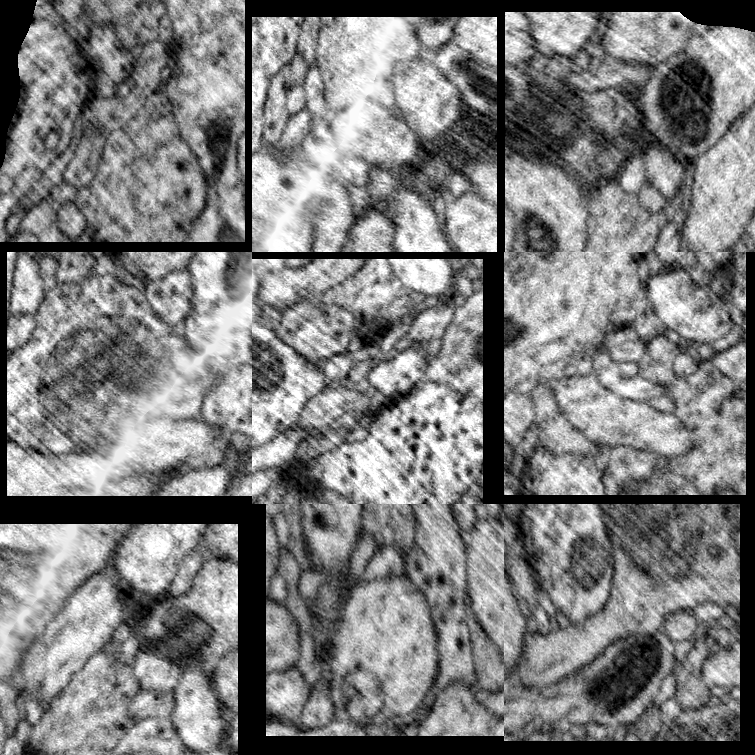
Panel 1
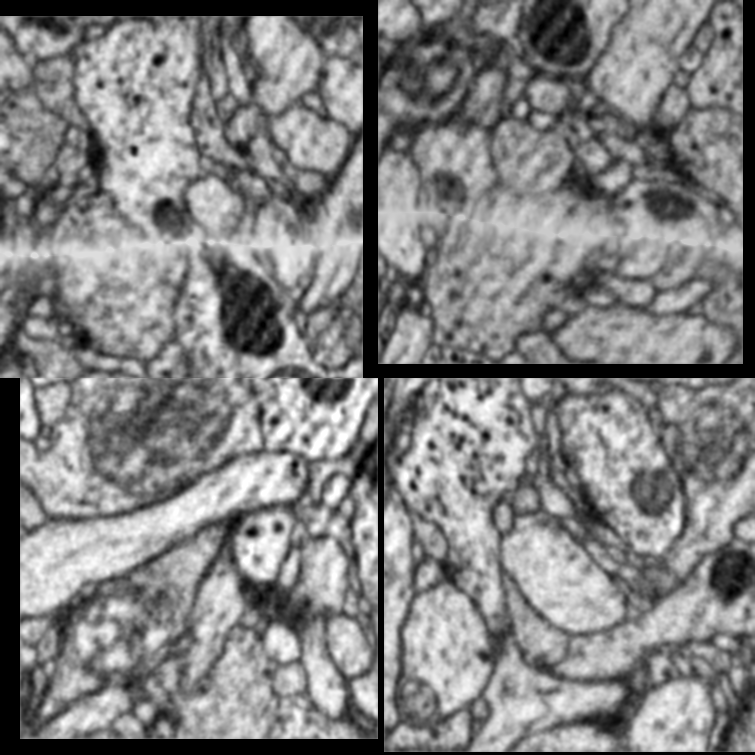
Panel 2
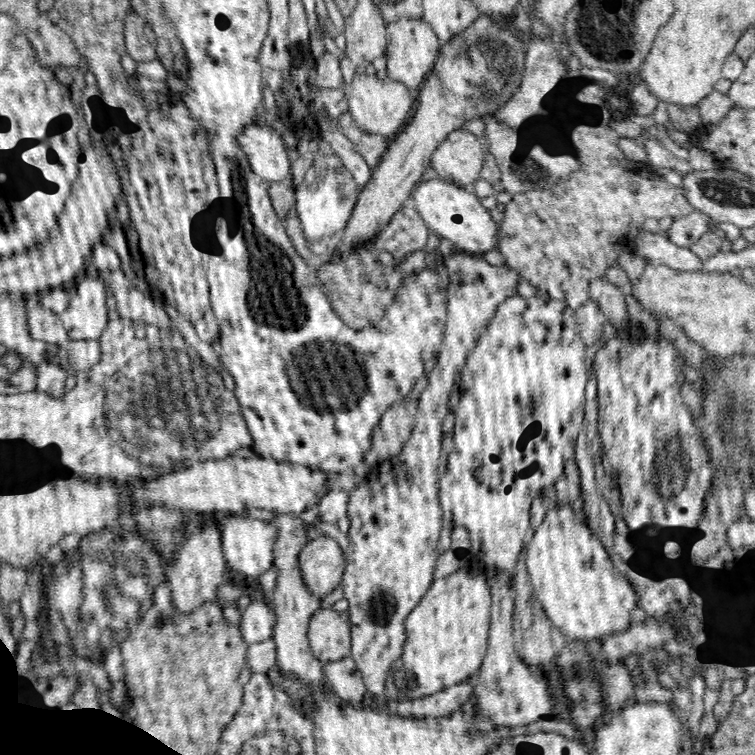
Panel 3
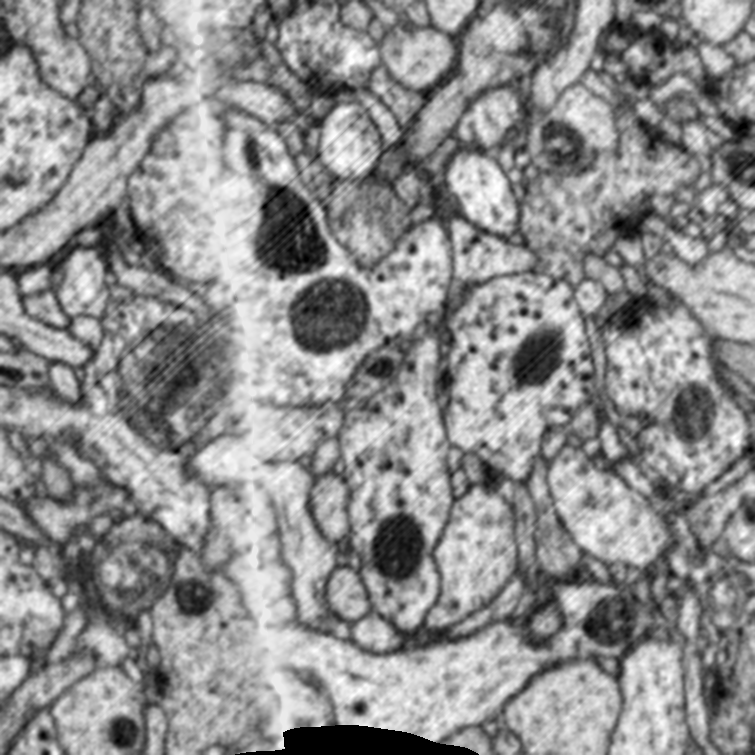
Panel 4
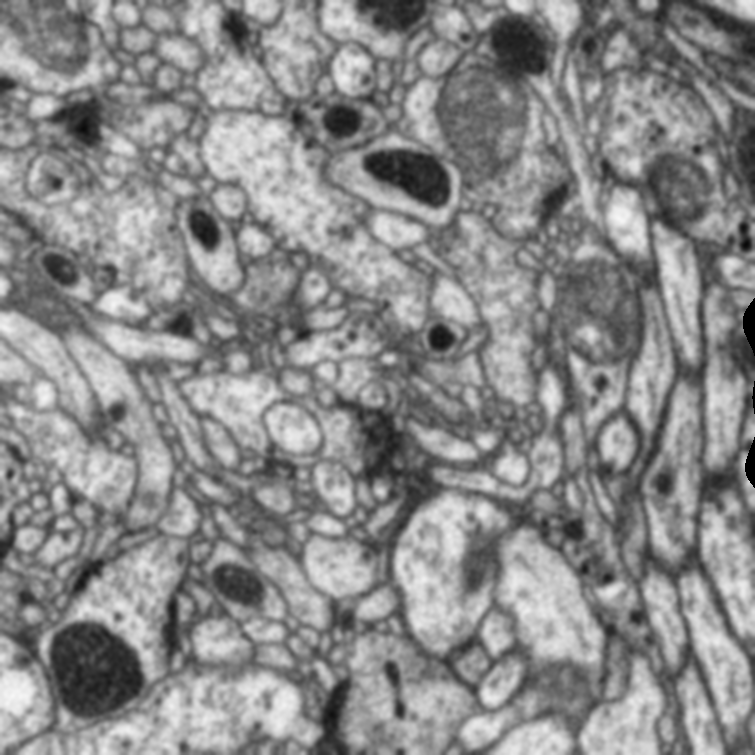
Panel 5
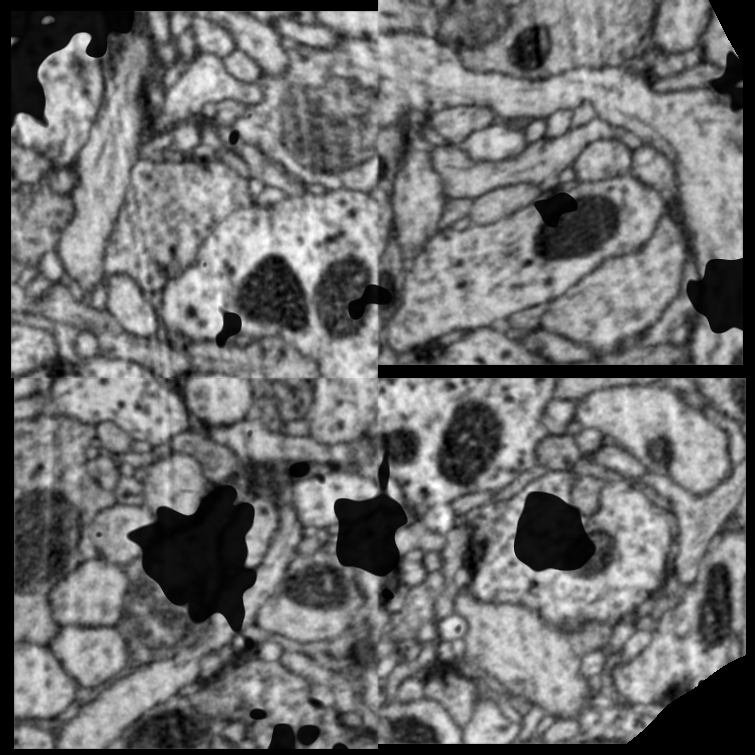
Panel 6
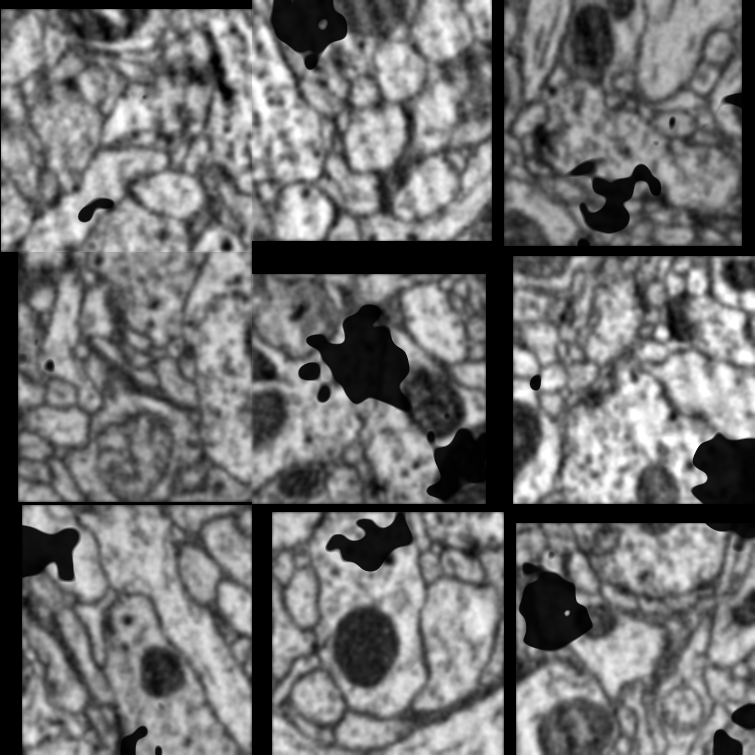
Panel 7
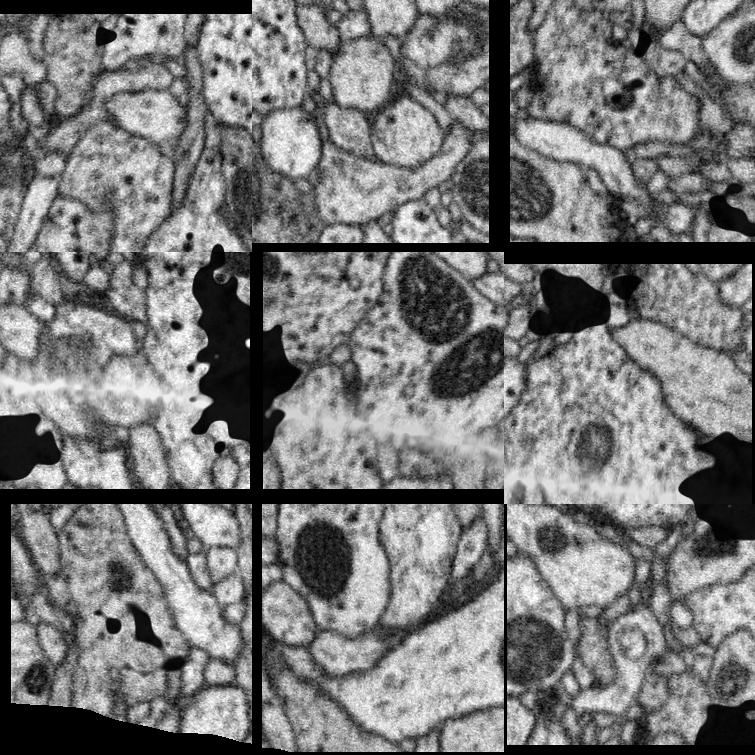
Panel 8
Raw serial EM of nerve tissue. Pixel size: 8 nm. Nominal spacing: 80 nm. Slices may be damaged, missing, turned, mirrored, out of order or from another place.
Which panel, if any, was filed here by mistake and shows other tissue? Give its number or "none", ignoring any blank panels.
5

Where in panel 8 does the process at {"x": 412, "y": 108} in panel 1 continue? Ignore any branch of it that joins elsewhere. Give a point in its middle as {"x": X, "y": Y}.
{"x": 391, "y": 10}

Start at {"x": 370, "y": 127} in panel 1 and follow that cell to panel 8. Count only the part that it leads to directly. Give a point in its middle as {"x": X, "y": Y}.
{"x": 361, "y": 78}

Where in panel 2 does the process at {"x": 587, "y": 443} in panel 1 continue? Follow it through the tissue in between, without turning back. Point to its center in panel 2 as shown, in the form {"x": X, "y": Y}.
{"x": 536, "y": 346}

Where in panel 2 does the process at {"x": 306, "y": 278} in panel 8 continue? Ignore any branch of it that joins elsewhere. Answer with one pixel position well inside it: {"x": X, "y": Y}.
{"x": 316, "y": 386}

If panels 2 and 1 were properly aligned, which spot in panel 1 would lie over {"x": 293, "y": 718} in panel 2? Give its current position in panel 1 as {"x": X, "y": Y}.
{"x": 150, "y": 736}

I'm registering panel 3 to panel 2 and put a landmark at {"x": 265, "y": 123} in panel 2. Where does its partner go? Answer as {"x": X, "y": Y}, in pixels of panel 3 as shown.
{"x": 332, "y": 82}

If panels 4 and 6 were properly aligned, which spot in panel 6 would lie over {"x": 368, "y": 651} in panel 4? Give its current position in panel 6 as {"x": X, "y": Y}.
{"x": 658, "y": 145}

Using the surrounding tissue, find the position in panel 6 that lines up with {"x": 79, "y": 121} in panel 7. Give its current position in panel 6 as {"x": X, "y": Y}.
{"x": 19, "y": 242}

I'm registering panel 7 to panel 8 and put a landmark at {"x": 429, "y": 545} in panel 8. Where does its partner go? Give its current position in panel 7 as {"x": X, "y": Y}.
{"x": 474, "y": 624}

